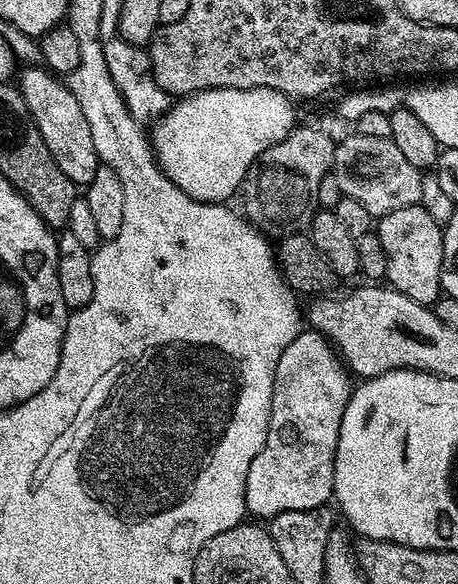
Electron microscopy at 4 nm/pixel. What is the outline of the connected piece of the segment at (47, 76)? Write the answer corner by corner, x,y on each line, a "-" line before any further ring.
37,66
28,68
22,75
22,100
28,105
34,124
40,129
40,137
44,137
44,145
48,145
48,153
52,153
52,161
64,169
64,177
71,179
75,185
88,184
92,177
96,177
96,169
100,166
88,121
76,97
72,97
69,86
45,66

